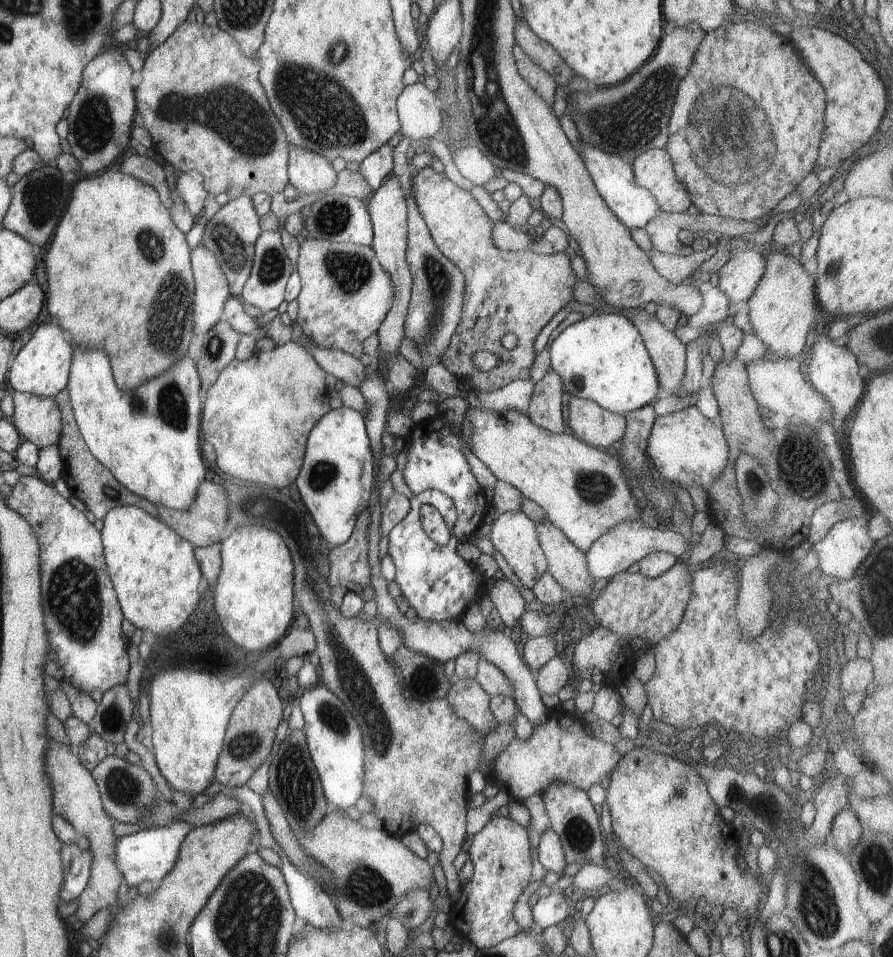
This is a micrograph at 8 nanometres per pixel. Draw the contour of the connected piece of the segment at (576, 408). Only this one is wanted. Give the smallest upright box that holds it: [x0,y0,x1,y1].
[567,397,624,448]

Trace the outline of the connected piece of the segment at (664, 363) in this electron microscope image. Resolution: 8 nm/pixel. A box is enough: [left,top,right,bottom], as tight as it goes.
[630,307,686,395]

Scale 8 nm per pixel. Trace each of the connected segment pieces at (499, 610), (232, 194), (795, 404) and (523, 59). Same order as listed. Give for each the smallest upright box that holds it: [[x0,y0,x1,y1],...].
[[487,578,525,631],[134,20,290,199],[745,357,832,433],[512,43,557,107]]

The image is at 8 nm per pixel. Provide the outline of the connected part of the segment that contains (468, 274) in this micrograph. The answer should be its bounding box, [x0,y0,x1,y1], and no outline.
[410,166,577,393]

